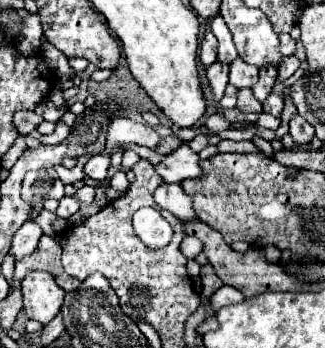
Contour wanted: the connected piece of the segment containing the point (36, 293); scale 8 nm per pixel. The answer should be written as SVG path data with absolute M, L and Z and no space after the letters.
M33 270L23 280L23 312L27 318L37 320L43 326L57 316L63 296L65 292L47 272Z

